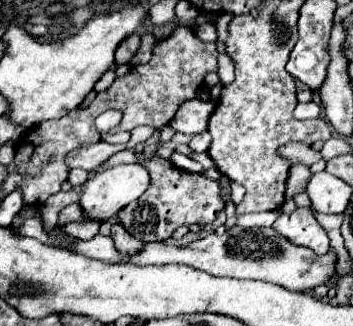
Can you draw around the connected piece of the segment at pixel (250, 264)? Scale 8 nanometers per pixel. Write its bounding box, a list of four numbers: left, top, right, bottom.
[48,225,336,291]

